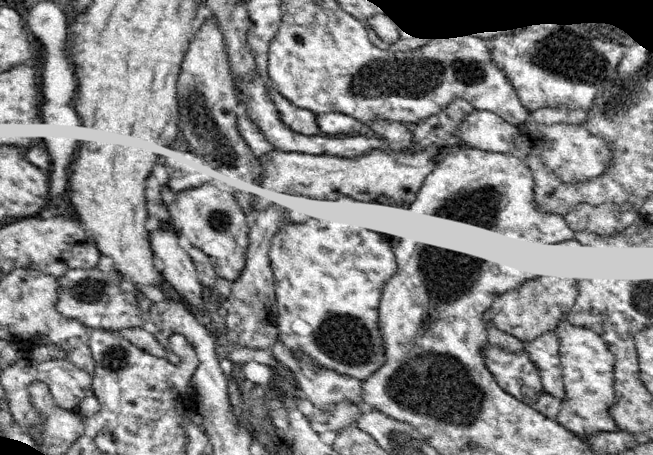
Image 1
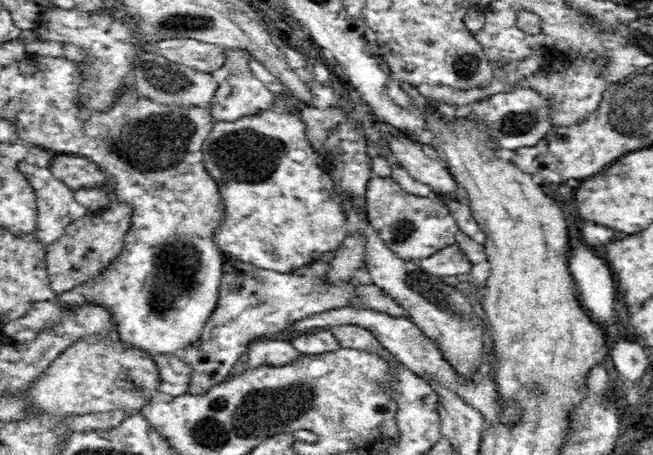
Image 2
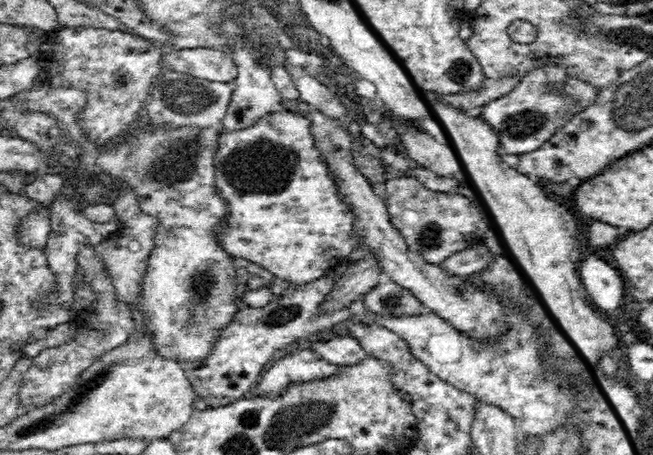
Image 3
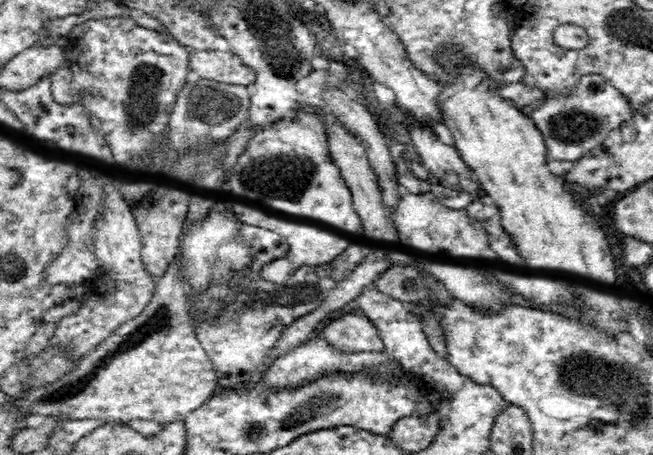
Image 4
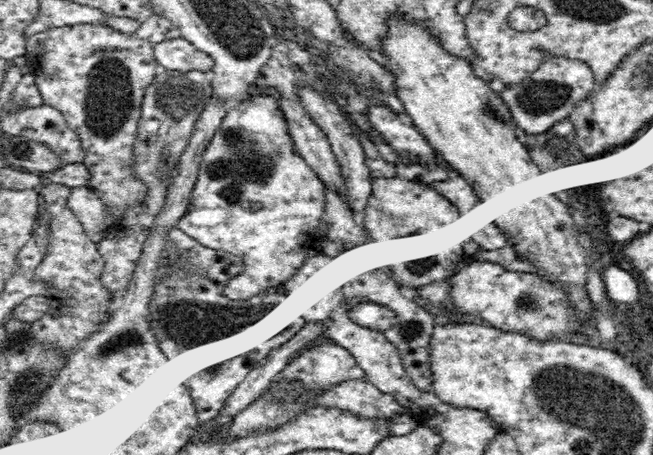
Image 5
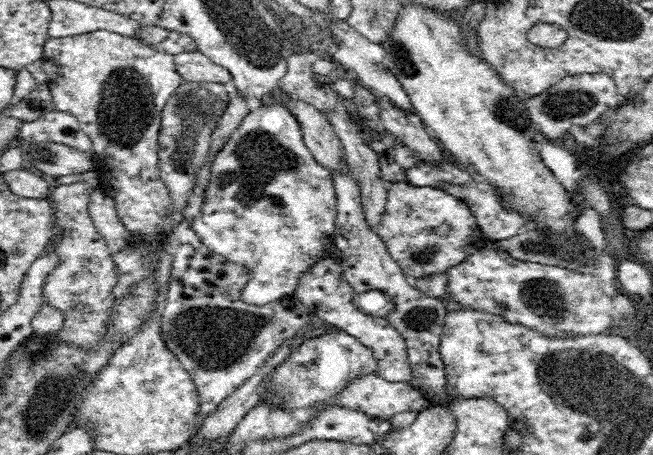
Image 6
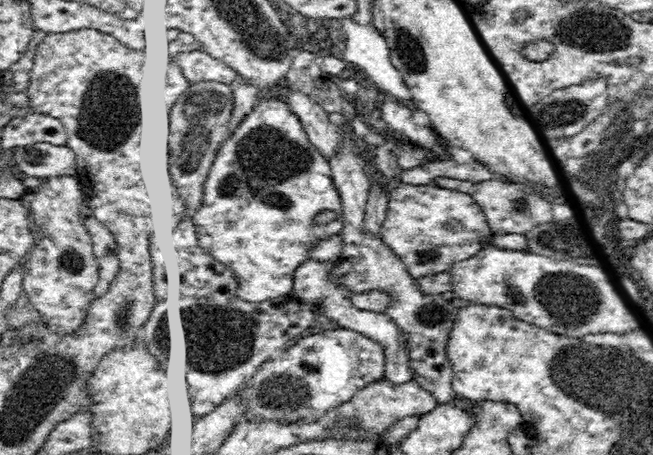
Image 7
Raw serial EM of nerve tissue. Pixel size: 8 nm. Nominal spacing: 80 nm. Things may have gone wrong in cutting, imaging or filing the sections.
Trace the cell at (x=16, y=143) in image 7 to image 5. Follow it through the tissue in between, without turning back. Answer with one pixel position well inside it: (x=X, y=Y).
(x=46, y=125)

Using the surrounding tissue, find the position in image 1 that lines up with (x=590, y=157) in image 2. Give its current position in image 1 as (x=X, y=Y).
(x=21, y=236)

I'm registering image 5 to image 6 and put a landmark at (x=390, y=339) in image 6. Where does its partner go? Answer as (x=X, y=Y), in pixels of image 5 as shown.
(x=383, y=351)

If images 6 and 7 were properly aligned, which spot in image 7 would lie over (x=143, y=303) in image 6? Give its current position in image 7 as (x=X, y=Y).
(x=130, y=303)

